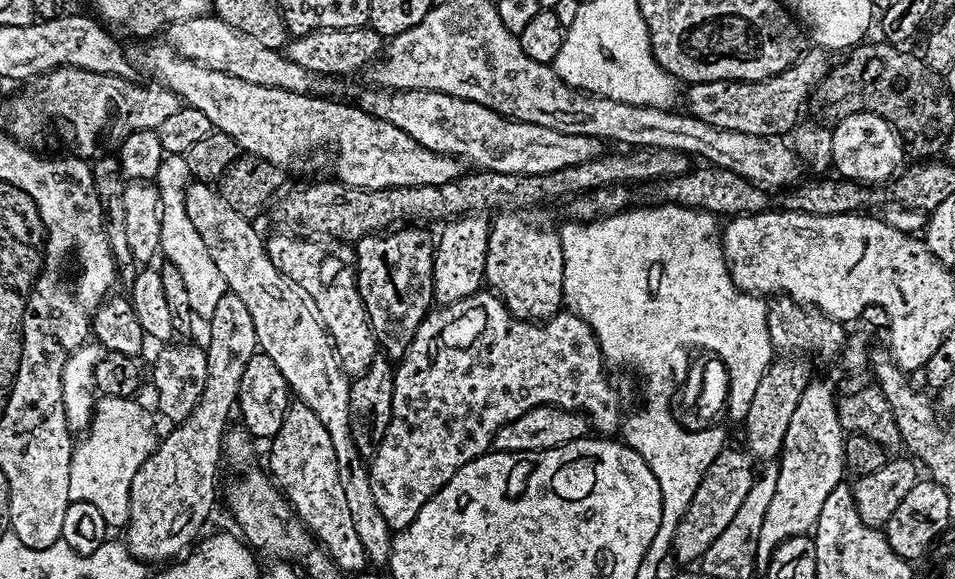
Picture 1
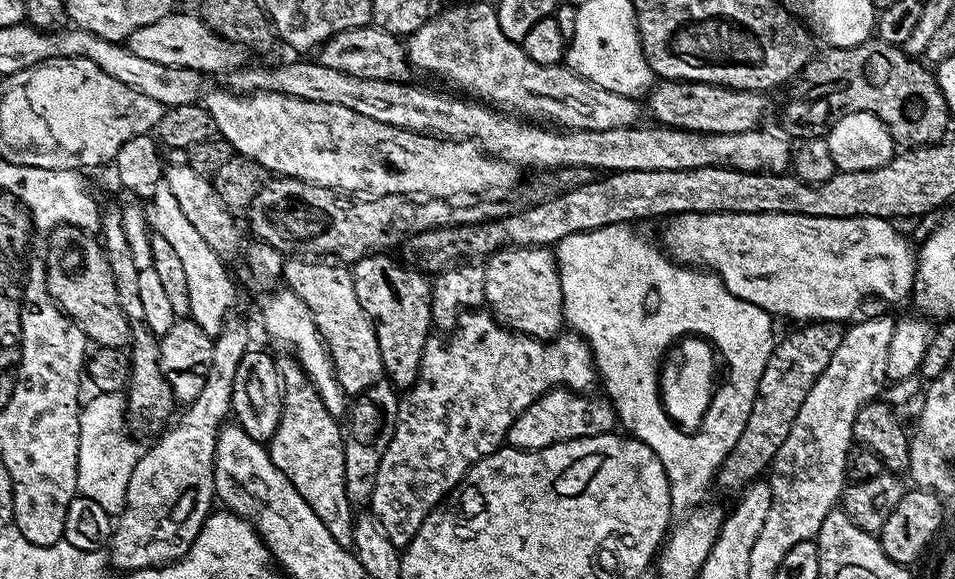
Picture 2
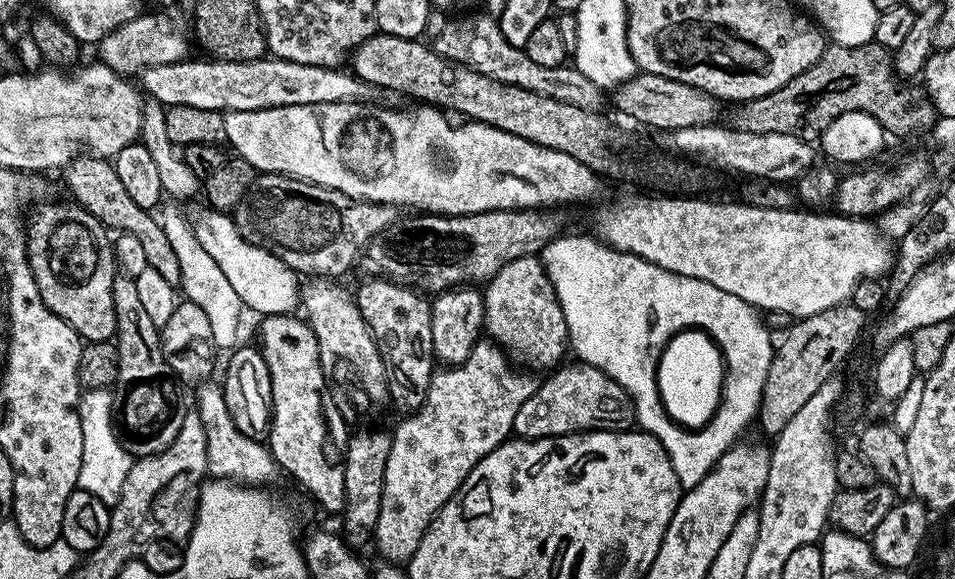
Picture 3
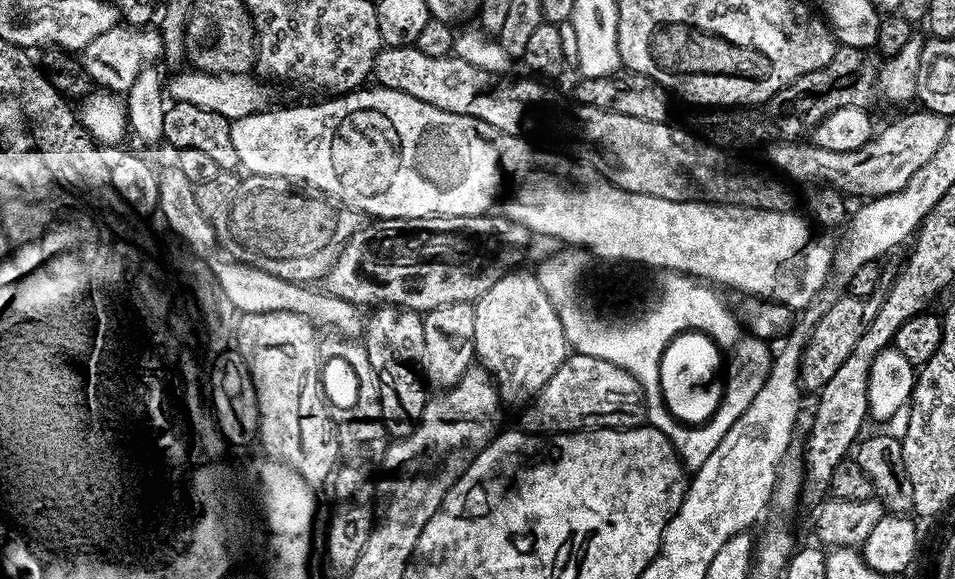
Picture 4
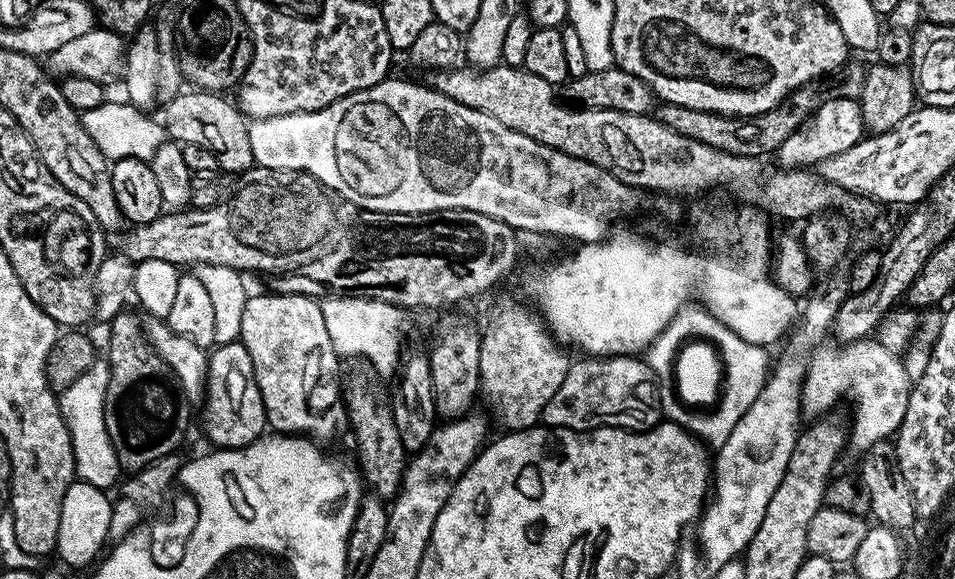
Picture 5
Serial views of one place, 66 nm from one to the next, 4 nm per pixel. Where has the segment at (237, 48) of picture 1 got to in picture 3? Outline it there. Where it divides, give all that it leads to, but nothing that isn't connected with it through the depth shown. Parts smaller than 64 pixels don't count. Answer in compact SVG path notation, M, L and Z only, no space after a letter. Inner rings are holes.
M145 11L138 18L134 18L130 22L126 22L126 26L118 26L118 30L114 30L106 38L102 38L98 45L99 63L105 64L108 68L113 68L114 71L121 74L139 74L144 71L145 68L150 66L162 66L163 64L169 64L170 62L178 62L185 59L189 55L188 52L188 40L190 44L190 36L183 32L182 29L176 25L176 20L172 16L167 16L164 12L148 12Z

